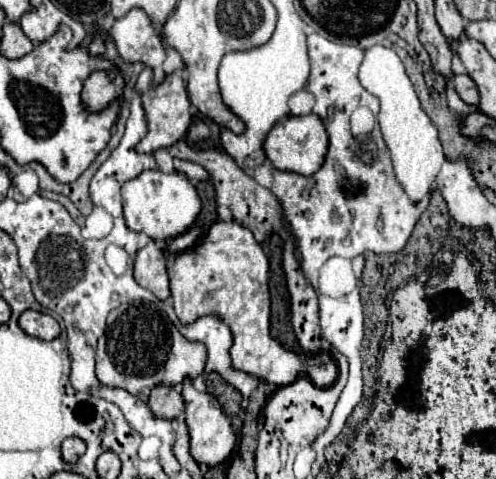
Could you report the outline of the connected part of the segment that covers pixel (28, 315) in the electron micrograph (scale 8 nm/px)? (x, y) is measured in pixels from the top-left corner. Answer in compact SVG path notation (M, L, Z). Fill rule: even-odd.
M26 310L22 316L20 316L20 328L30 334L30 336L36 336L36 338L42 338L42 340L54 340L60 336L60 324L48 316L48 314L42 314L42 312L36 312L36 310Z

